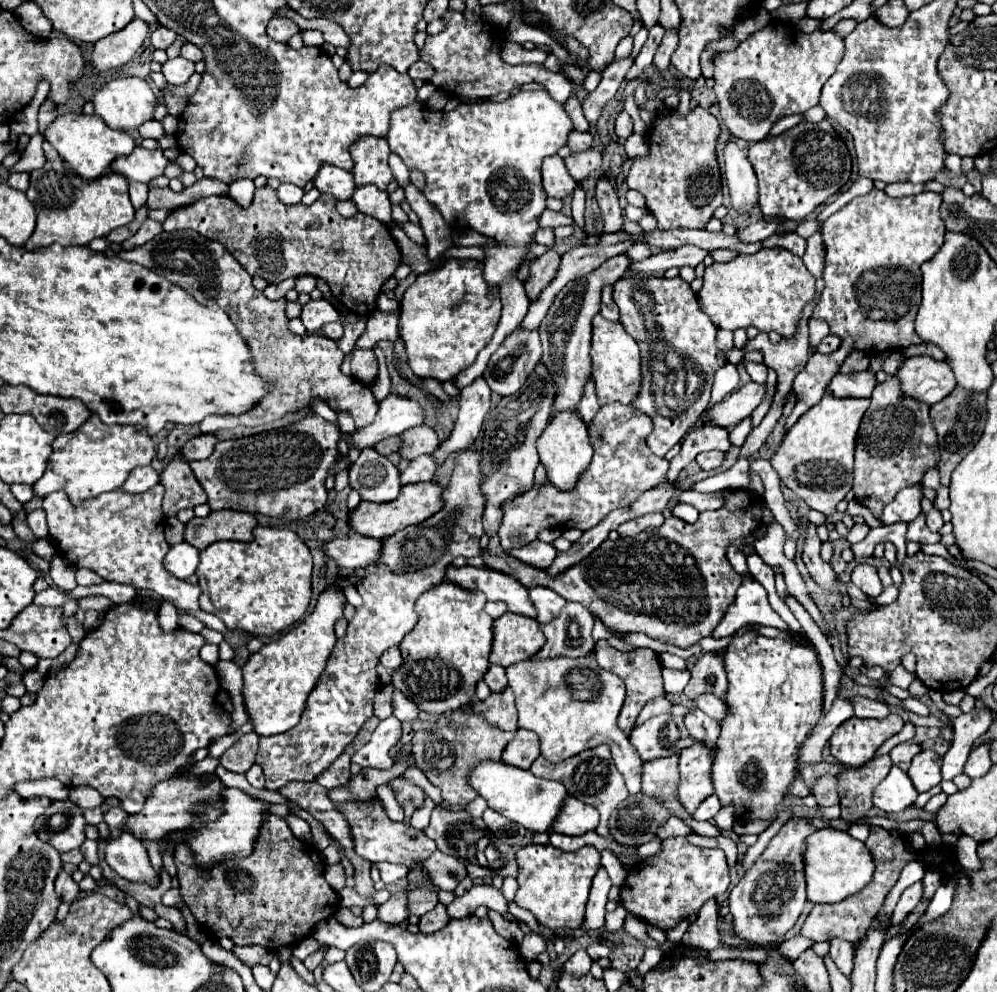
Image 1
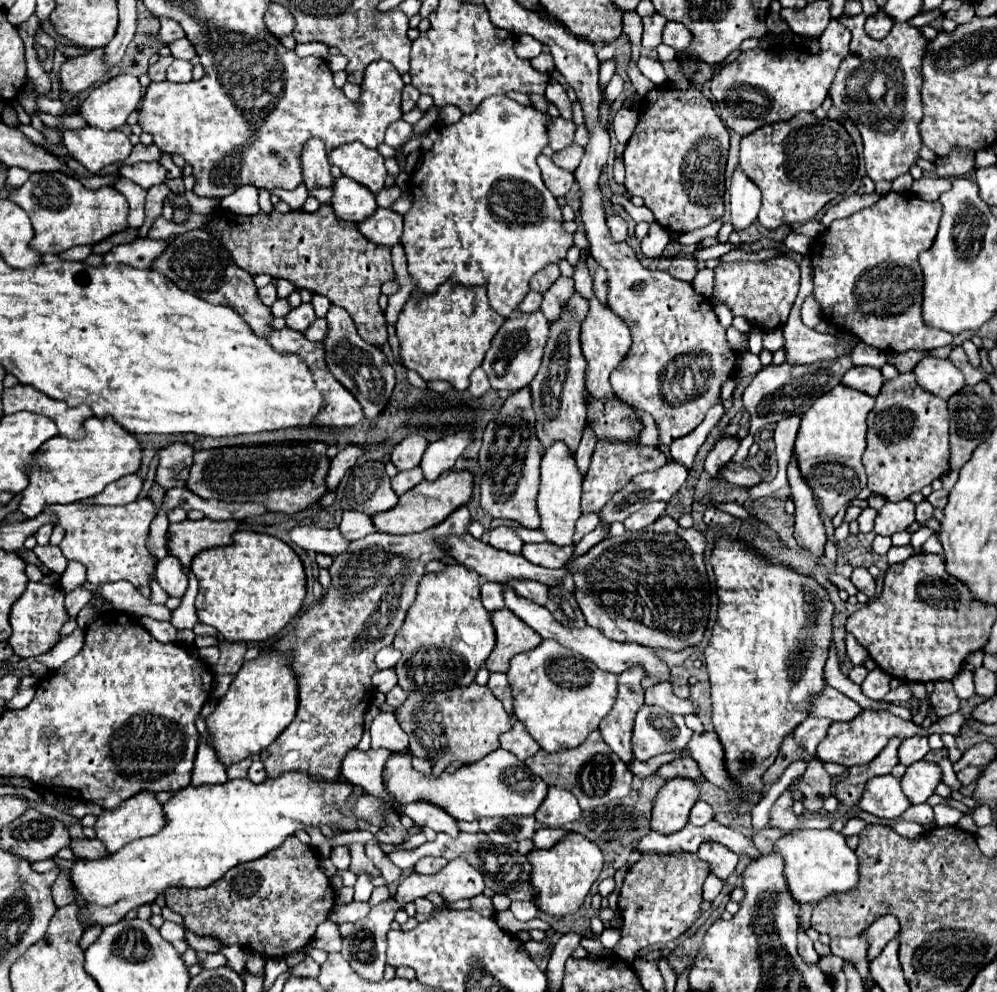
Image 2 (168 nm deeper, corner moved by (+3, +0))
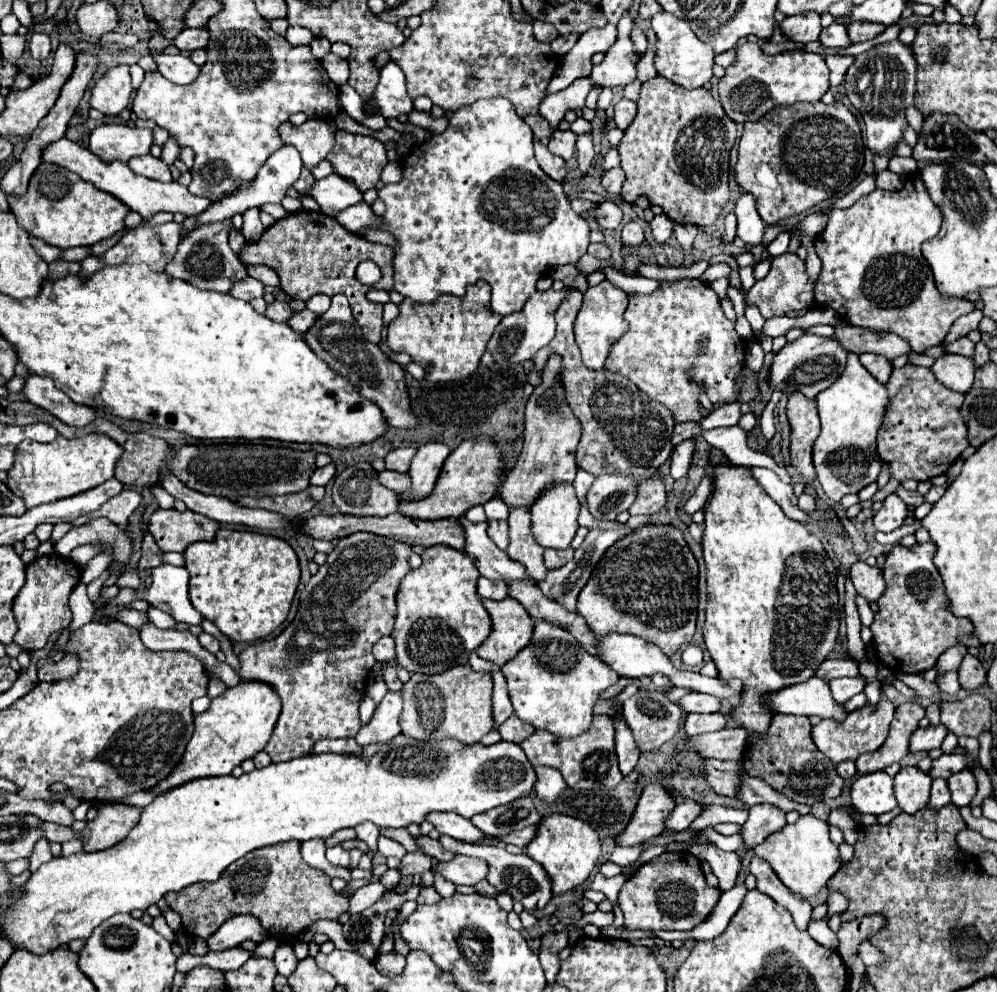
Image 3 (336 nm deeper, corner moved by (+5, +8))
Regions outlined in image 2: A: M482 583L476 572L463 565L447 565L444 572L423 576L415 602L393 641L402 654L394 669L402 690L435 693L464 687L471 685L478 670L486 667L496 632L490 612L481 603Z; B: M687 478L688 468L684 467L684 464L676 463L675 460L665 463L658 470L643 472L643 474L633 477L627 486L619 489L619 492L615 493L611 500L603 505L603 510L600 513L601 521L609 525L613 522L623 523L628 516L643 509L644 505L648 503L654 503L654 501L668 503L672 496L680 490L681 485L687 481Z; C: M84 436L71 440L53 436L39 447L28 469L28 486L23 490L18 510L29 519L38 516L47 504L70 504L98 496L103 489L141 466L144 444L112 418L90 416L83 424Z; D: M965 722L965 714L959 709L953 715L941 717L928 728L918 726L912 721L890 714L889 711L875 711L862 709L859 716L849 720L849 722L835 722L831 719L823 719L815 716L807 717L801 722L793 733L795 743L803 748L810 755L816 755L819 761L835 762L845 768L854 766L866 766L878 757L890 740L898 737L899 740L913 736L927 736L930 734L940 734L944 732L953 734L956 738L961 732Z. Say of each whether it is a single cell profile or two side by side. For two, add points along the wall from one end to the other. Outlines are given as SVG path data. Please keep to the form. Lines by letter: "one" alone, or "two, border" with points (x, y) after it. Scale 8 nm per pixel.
A: one
B: one
C: one
D: two, border (834, 721), (816, 745), (816, 754)

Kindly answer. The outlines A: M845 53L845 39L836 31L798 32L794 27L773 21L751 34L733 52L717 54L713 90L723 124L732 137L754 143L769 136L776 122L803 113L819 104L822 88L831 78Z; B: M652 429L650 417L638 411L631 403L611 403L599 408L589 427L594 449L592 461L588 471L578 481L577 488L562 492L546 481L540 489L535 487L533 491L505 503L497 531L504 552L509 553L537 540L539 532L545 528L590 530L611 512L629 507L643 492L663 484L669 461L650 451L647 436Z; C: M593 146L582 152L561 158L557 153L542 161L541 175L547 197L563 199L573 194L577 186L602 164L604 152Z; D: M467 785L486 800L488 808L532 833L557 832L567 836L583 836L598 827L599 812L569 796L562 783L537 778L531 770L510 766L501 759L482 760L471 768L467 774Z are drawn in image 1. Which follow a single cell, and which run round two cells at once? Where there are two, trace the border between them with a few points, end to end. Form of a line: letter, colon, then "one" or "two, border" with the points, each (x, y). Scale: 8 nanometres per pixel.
A: one
B: one
C: two, border (563, 158), (563, 164), (568, 173), (578, 183)
D: two, border (568, 795), (562, 801), (549, 827), (550, 831)

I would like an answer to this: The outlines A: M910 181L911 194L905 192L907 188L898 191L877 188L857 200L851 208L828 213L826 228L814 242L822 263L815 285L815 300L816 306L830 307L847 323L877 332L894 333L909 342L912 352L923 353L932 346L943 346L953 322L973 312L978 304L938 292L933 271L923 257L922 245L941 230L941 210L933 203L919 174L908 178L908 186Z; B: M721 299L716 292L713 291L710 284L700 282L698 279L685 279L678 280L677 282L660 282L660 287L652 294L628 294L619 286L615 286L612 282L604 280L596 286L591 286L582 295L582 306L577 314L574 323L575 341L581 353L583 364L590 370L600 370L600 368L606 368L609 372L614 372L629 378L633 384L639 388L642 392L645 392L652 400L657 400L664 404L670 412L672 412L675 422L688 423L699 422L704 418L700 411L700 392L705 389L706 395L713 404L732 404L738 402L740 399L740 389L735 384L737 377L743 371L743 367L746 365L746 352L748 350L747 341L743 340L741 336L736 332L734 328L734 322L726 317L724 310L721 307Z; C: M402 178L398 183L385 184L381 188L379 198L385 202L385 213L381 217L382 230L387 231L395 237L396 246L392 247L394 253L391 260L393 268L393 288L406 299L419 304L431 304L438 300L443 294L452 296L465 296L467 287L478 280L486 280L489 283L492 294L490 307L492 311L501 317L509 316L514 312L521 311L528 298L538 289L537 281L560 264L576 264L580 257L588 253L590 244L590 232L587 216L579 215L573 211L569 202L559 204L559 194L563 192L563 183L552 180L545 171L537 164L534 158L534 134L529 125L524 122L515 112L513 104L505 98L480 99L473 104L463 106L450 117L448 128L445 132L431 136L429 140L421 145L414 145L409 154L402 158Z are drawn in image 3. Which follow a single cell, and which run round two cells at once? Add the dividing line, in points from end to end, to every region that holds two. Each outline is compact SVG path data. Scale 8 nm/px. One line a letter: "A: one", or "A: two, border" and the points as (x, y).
A: one
B: two, border (628, 294), (623, 314), (626, 329), (611, 345), (604, 360), (604, 367)
C: one

